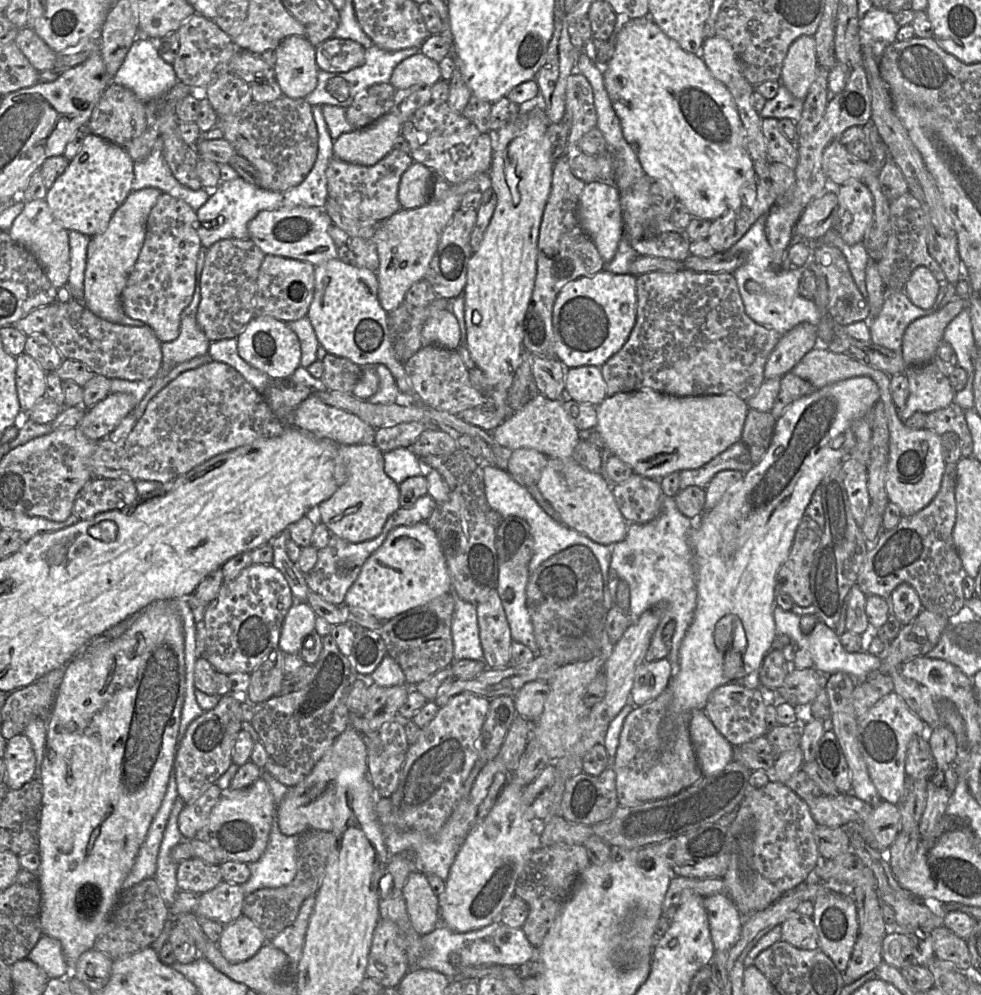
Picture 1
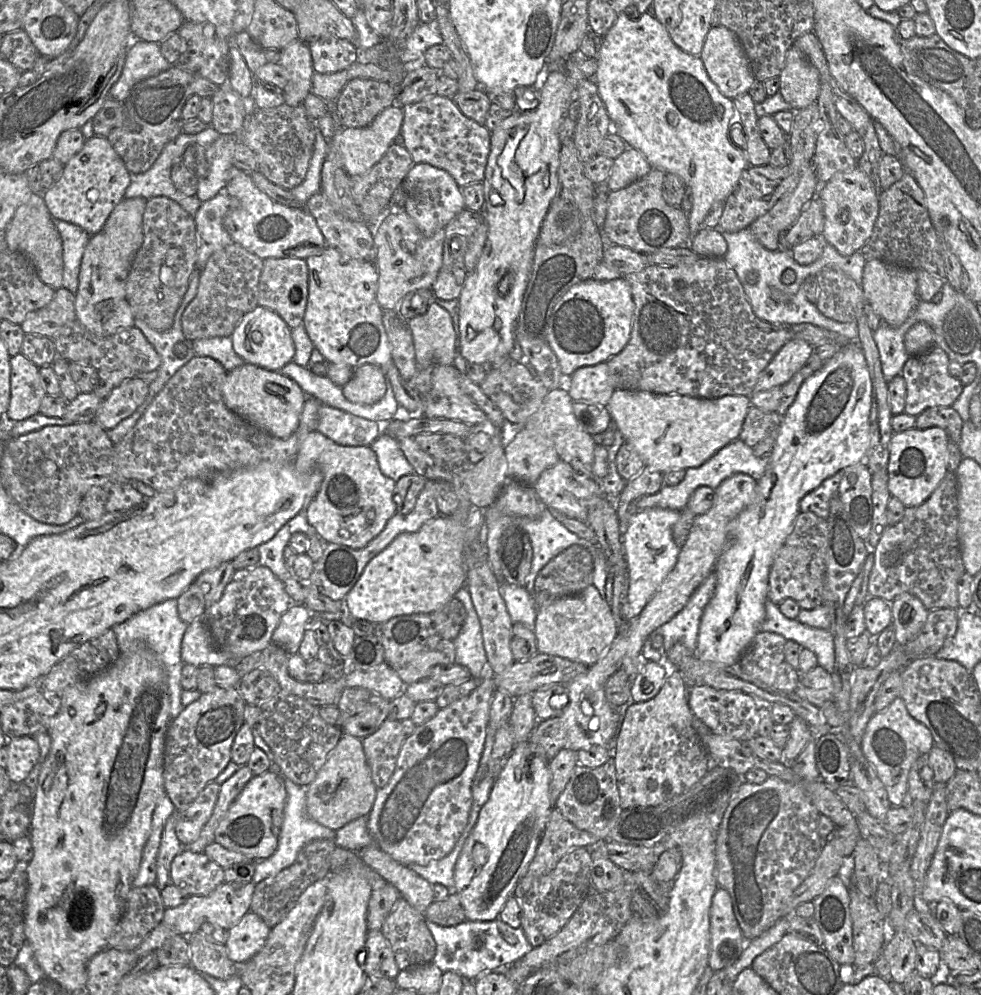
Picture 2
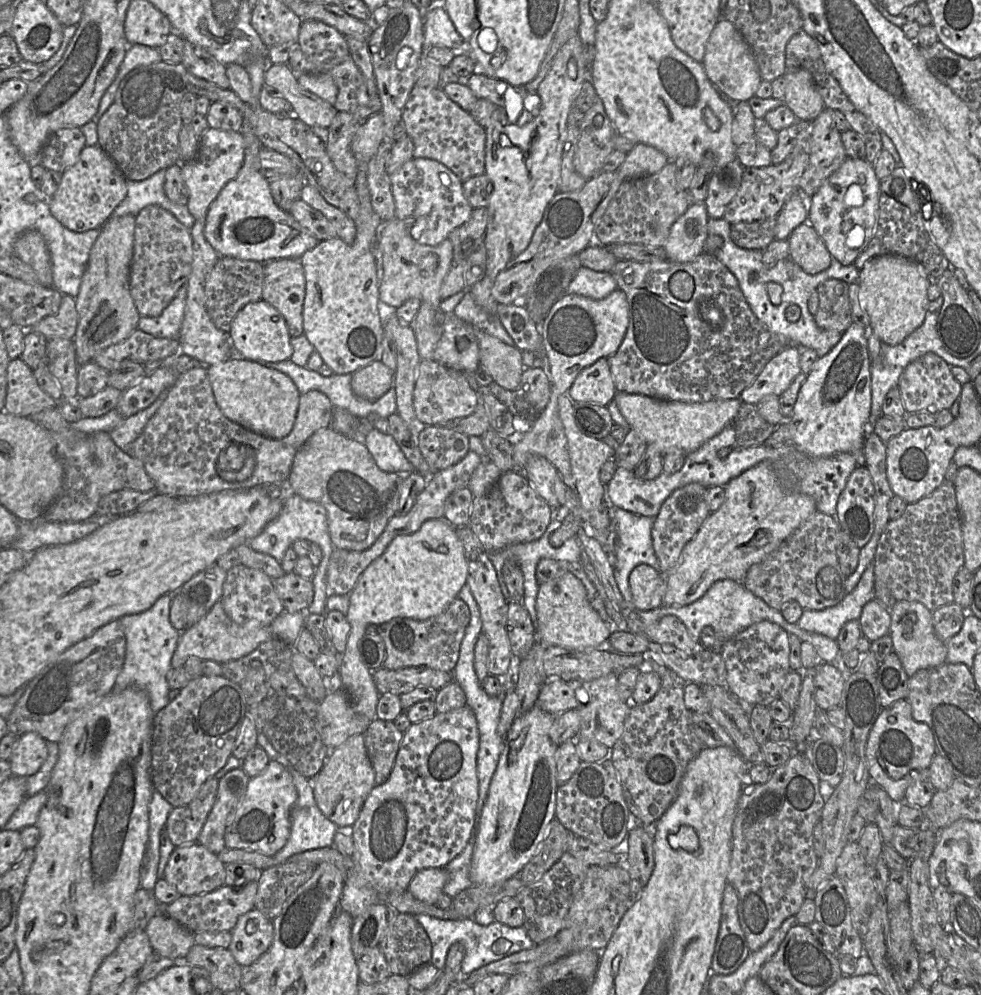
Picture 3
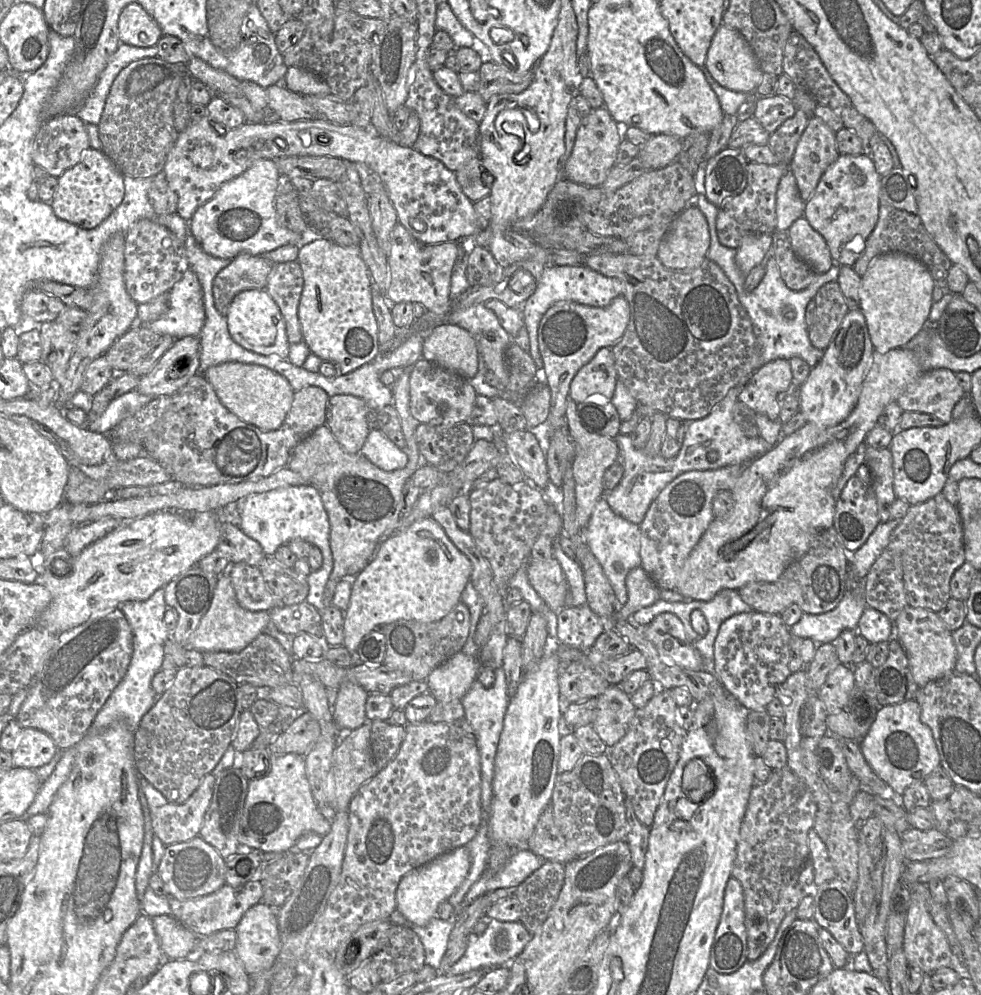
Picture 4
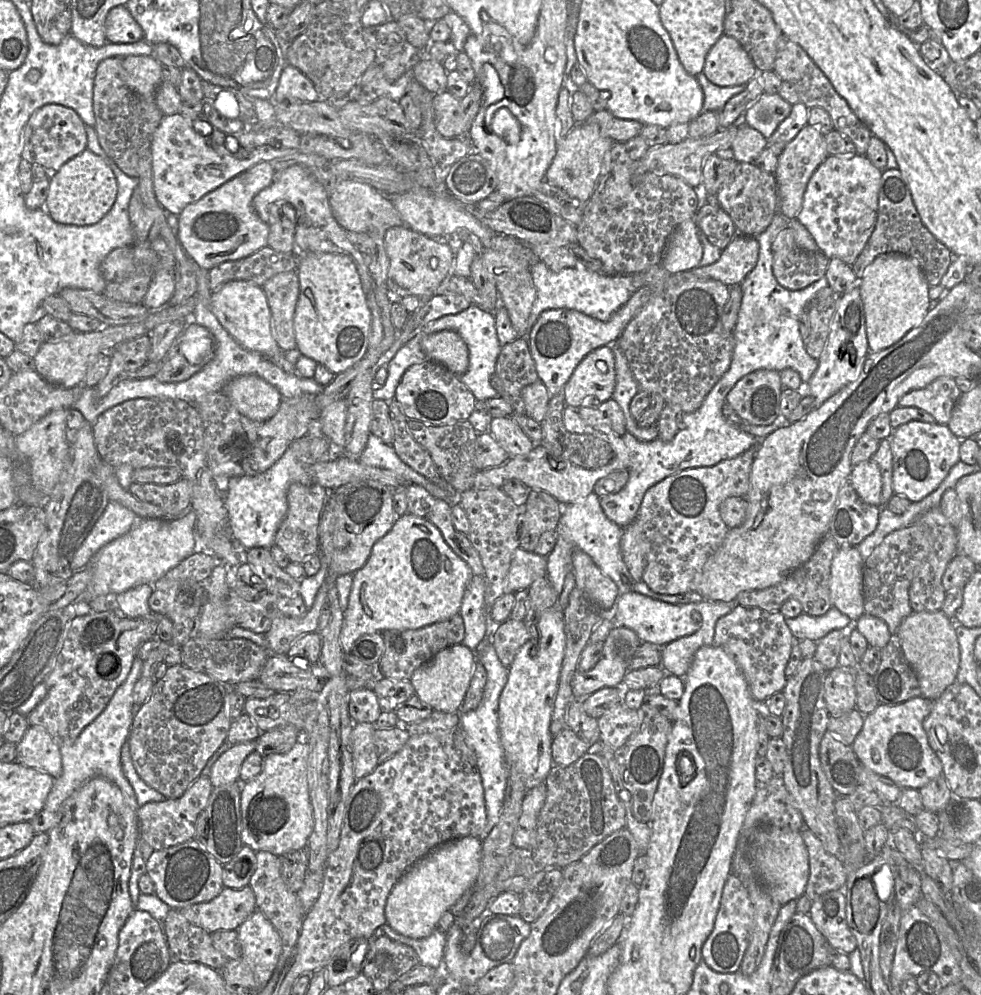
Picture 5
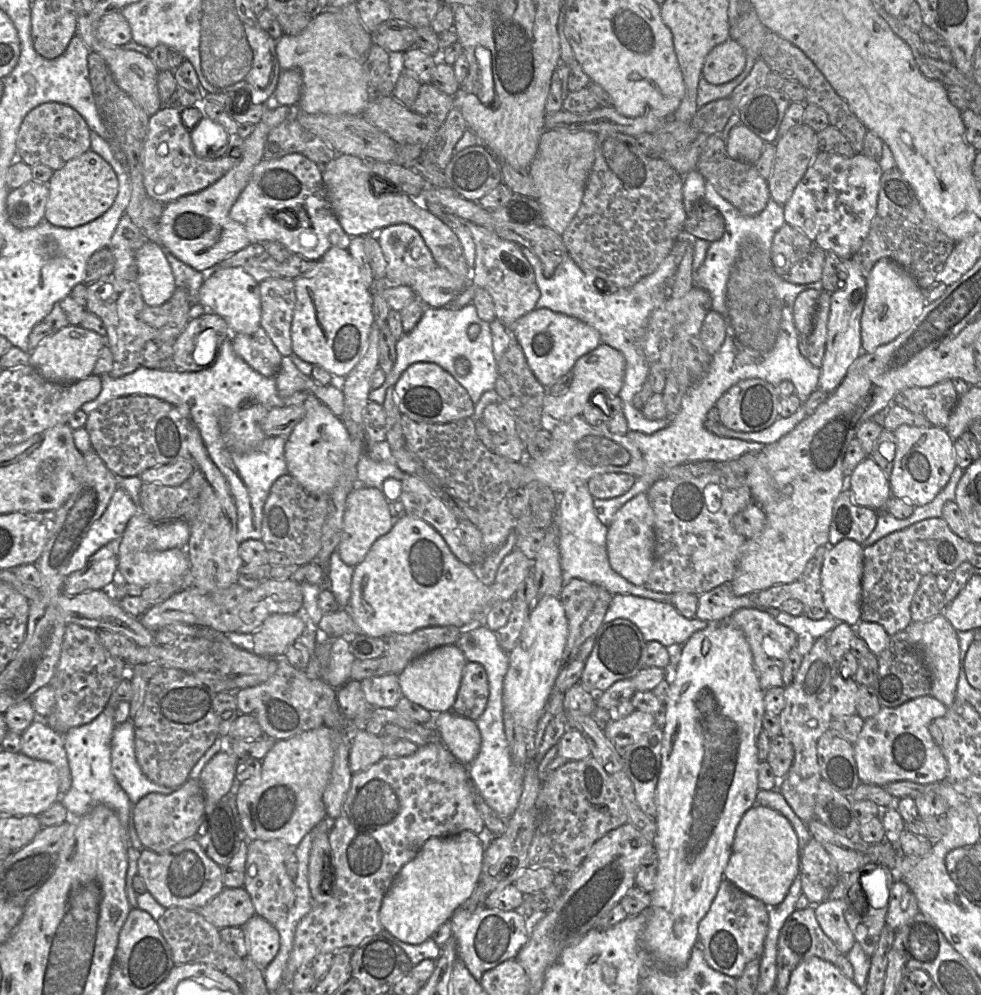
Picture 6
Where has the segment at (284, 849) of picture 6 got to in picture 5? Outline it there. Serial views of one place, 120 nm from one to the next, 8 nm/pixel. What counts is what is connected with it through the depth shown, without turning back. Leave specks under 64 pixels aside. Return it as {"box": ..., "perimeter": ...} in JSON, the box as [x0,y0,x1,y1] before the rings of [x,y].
{"box":[248,851,305,972],"perimeter":[[[267,851],[256,852],[256,869],[248,885],[255,894],[257,910],[266,916],[280,936],[282,949],[277,969],[280,969],[281,972],[297,943],[305,913],[296,893],[290,891],[282,879],[279,856],[277,855]]]}

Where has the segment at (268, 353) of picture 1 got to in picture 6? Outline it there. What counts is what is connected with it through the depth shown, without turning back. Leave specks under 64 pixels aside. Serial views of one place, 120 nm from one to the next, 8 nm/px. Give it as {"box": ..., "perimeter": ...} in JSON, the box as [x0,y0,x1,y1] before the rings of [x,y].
{"box":[197,267,261,334],"perimeter":[[[241,267],[222,268],[206,275],[197,302],[221,316],[231,334],[252,334],[261,326],[259,283]]]}

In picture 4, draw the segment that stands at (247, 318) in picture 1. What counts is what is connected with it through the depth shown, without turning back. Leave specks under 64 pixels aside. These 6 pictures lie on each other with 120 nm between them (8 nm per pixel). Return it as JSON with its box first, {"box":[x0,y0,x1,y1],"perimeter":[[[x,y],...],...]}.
{"box":[213,254,273,317],"perimeter":[[[241,254],[233,258],[213,280],[214,304],[219,313],[226,317],[231,302],[240,292],[265,289],[273,266],[265,255]]]}

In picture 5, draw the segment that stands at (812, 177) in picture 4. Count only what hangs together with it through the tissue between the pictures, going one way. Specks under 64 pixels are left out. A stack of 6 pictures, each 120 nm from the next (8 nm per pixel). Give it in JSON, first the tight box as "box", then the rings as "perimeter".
{"box":[774,124,829,219],"perimeter":[[[807,124],[790,141],[778,156],[774,173],[777,182],[778,211],[788,219],[796,218],[802,207],[807,184],[818,166],[829,156],[824,134],[816,127]]]}

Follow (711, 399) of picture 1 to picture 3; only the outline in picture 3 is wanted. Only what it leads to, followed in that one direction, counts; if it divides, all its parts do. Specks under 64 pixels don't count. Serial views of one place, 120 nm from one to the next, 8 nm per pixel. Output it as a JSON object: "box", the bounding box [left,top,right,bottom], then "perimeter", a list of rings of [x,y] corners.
{"box":[614,391,742,454],"perimeter":[[[622,391],[616,392],[614,401],[627,420],[629,428],[638,432],[647,444],[657,445],[662,453],[670,448],[678,448],[685,454],[697,450],[707,440],[732,424],[742,403],[739,398],[688,403]]]}

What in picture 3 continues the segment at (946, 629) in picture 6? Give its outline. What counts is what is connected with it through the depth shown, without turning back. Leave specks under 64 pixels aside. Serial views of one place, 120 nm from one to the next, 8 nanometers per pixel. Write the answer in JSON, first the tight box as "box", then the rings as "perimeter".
{"box":[889,600,947,678],"perimeter":[[[908,600],[896,602],[891,610],[889,634],[893,641],[893,651],[909,678],[920,670],[932,669],[946,663],[947,645],[935,635],[932,612],[922,603]]]}

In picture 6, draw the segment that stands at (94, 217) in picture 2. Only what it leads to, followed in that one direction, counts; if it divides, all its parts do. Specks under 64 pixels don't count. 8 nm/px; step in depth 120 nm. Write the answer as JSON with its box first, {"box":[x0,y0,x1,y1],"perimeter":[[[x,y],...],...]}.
{"box":[44,149,119,228],"perimeter":[[[89,149],[55,170],[48,182],[48,188],[44,219],[54,226],[73,228],[103,215],[115,201],[119,184],[112,166]]]}

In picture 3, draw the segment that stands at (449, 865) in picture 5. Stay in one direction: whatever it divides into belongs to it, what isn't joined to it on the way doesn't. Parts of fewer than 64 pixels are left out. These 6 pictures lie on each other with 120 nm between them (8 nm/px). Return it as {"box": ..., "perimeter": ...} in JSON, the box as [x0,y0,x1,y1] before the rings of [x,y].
{"box":[408,868,448,904],"perimeter":[[[427,868],[419,871],[411,880],[408,891],[427,904],[436,904],[443,893],[448,875],[444,868]]]}

